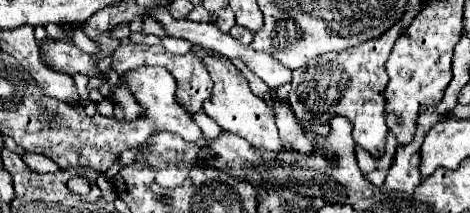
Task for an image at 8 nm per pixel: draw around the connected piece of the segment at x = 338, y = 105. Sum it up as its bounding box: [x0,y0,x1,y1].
[288,23,402,157]

